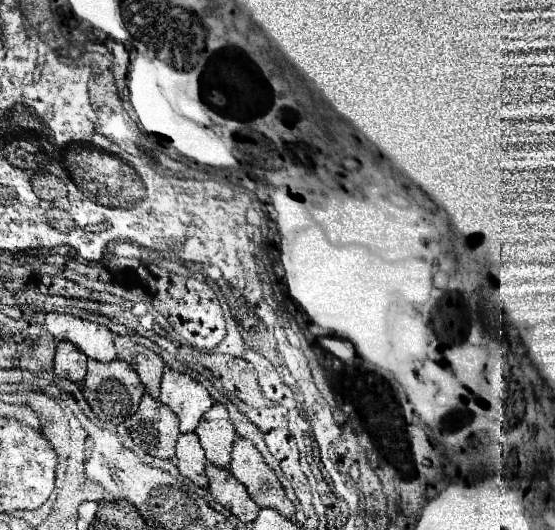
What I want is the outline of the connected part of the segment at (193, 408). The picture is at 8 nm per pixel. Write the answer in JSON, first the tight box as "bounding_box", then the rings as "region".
{"bounding_box":[159,370,213,434],"region":[[[165,370],[159,400],[177,414],[183,434],[195,432],[201,414],[213,406],[213,400],[203,384],[175,370]]]}

